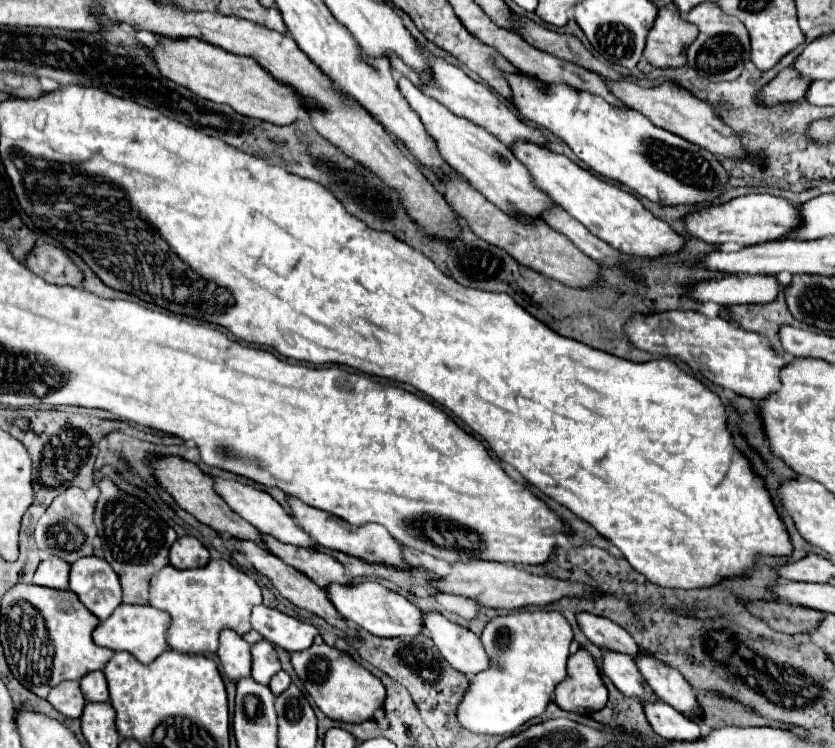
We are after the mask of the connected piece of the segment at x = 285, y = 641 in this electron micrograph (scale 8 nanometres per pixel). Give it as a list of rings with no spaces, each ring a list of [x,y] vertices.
[[[255,606],[251,612],[251,628],[257,630],[265,640],[271,644],[291,652],[305,650],[313,644],[313,638],[319,634],[319,630],[311,624],[299,622],[275,608],[267,606]]]

